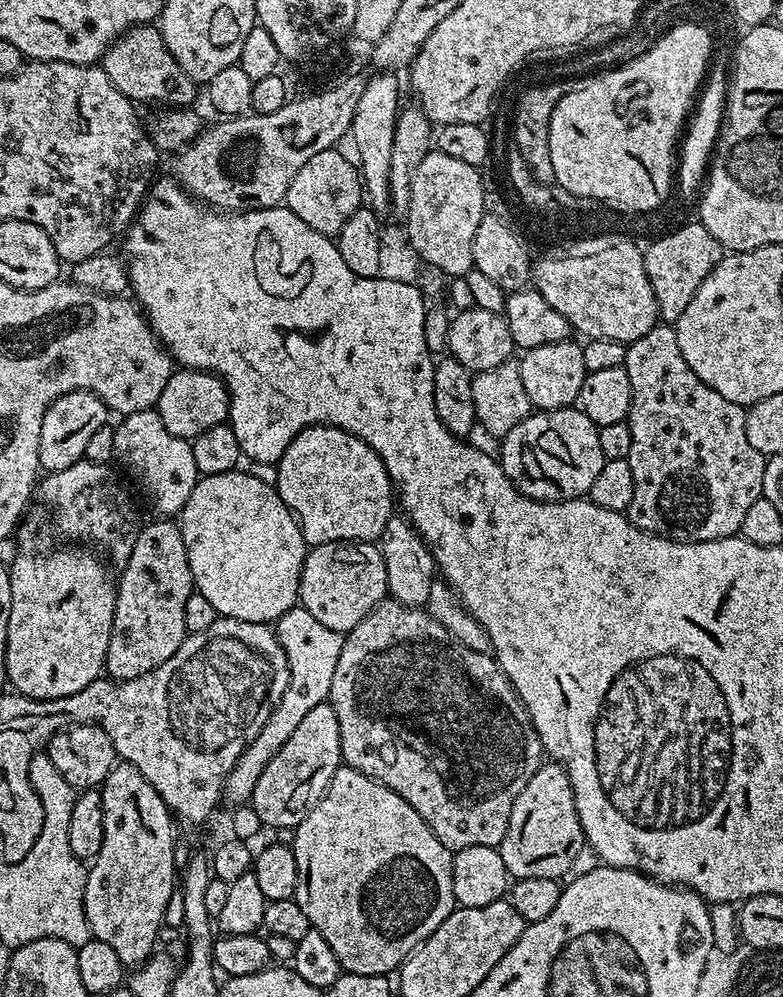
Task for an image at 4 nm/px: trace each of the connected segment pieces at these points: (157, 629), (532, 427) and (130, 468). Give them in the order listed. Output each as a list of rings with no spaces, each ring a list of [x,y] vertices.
[[[172,518],[158,519],[162,520],[152,520],[145,528],[143,525],[137,531],[136,541],[130,550],[130,558],[122,565],[121,572],[124,573],[118,576],[110,646],[104,659],[107,675],[117,682],[133,680],[162,666],[162,662],[166,662],[166,658],[170,658],[170,654],[178,650],[186,635],[184,627],[186,598],[194,590],[190,562],[186,558],[186,546],[182,542],[179,523]]]
[[[579,407],[549,408],[536,410],[519,420],[509,432],[503,433],[498,451],[502,470],[510,478],[516,491],[531,500],[575,500],[583,497],[594,482],[605,457],[602,446],[598,446],[598,428]]]
[[[155,409],[127,413],[114,429],[114,451],[127,472],[150,496],[162,514],[172,516],[184,507],[186,498],[193,492],[200,473],[194,463],[191,443],[178,435],[170,434]]]

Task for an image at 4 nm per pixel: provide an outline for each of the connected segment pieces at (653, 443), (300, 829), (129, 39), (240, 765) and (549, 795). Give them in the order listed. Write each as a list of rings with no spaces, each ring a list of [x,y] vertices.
[[[657,322],[650,331],[642,334],[637,340],[631,341],[624,350],[624,363],[622,367],[630,378],[630,406],[626,423],[630,430],[630,446],[628,447],[627,462],[630,466],[630,474],[634,478],[634,492],[628,503],[626,515],[629,522],[635,528],[641,528],[643,532],[655,532],[657,536],[668,536],[671,540],[713,540],[723,536],[734,536],[740,531],[740,523],[746,514],[746,510],[761,495],[764,486],[764,466],[766,457],[746,438],[744,426],[745,409],[739,404],[722,398],[722,394],[715,392],[706,382],[702,382],[694,374],[694,370],[688,368],[688,364],[682,358],[676,341],[676,329],[671,323]]]
[[[347,766],[337,767],[329,776],[324,797],[303,813],[295,827],[290,845],[297,866],[294,899],[302,906],[309,925],[326,938],[344,972],[392,974],[420,943],[421,933],[416,933],[420,923],[435,910],[439,900],[449,899],[450,852],[426,826],[418,810],[394,790]]]
[[[148,22],[121,31],[104,49],[102,67],[112,85],[133,102],[161,100],[159,103],[164,106],[188,106],[196,96],[195,86],[178,66],[174,54],[170,54],[159,27]]]
[[[294,606],[286,610],[274,622],[274,631],[288,663],[288,683],[279,693],[280,701],[278,696],[275,703],[271,705],[268,717],[256,729],[249,739],[248,747],[236,759],[236,765],[228,771],[222,792],[225,797],[229,796],[233,800],[232,804],[236,806],[251,801],[252,791],[266,762],[282,747],[286,738],[298,726],[298,722],[314,706],[327,701],[330,678],[340,653],[341,633],[322,626],[322,622],[318,622],[318,618],[314,618],[314,614],[310,614],[305,608]]]
[[[547,762],[524,785],[507,805],[508,824],[500,839],[498,851],[509,877],[550,878],[556,880],[564,872],[572,843],[581,839],[580,819],[572,798],[568,774],[559,763]]]

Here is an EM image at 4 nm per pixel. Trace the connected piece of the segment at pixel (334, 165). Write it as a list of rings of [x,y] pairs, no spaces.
[[[334,148],[313,149],[307,156],[295,165],[292,177],[288,180],[288,188],[284,192],[283,203],[294,214],[298,214],[298,218],[302,218],[302,222],[306,222],[306,226],[310,226],[314,230],[318,230],[322,235],[329,238],[335,237],[340,227],[344,224],[344,219],[361,207],[362,204],[362,180],[358,175],[358,168],[355,163],[350,164],[349,160],[338,150]]]

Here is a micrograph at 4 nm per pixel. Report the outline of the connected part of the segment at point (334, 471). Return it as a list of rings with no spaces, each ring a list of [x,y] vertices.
[[[313,424],[301,428],[296,432],[292,440],[285,445],[275,468],[276,480],[274,479],[274,487],[276,493],[280,495],[282,502],[290,509],[292,515],[295,516],[296,523],[300,526],[300,533],[304,536],[305,545],[325,544],[331,540],[366,540],[372,542],[379,537],[380,532],[384,529],[384,524],[390,515],[390,509],[388,509],[388,507],[394,504],[394,485],[392,481],[388,479],[388,471],[384,469],[384,464],[378,458],[378,454],[375,450],[373,450],[366,441],[360,440],[354,434],[350,434],[341,428],[331,428],[329,424]]]

